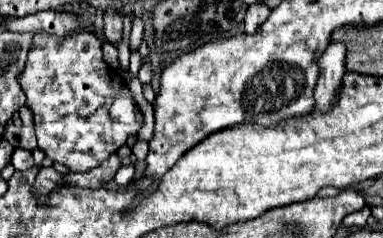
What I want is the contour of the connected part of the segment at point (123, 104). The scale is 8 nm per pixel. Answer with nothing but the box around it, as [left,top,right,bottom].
[19,32,143,172]

